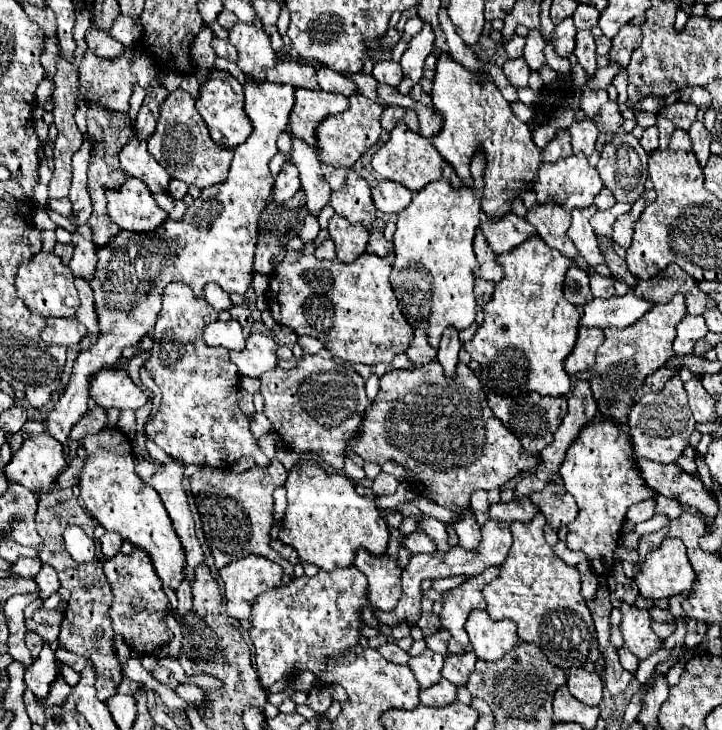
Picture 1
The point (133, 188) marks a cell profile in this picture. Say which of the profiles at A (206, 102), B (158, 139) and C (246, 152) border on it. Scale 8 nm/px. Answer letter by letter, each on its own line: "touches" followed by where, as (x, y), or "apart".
A: apart
B: apart
C: touches (144, 232)

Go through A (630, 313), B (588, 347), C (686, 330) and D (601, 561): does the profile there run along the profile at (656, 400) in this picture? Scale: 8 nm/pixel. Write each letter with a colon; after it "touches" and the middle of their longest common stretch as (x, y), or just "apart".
A: apart
B: apart
C: apart
D: touches (630, 440)

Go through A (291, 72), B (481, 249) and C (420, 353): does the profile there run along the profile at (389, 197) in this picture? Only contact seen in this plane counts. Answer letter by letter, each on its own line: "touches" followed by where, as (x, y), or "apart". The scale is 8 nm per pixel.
A: apart
B: apart
C: apart

